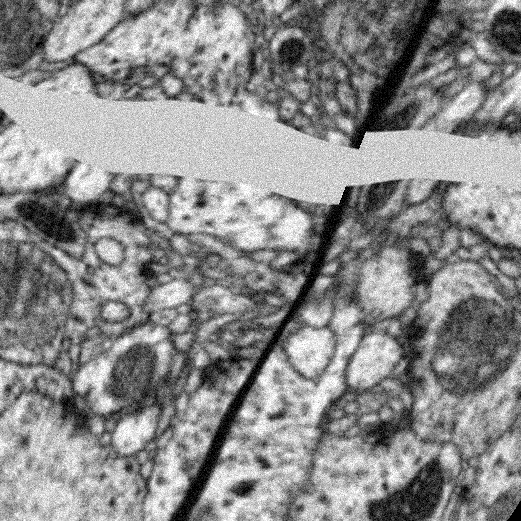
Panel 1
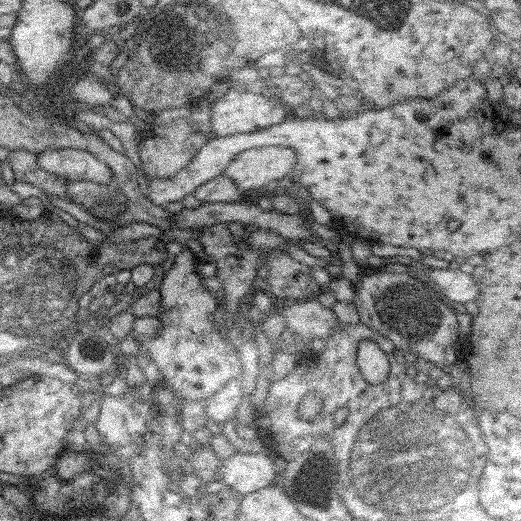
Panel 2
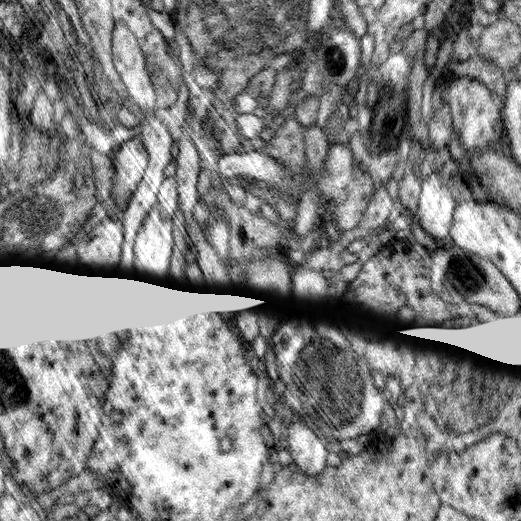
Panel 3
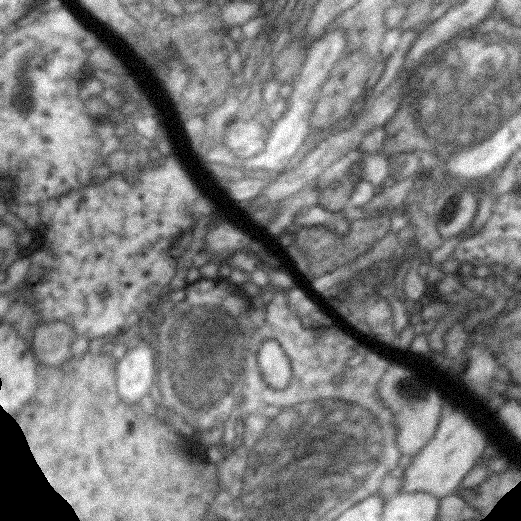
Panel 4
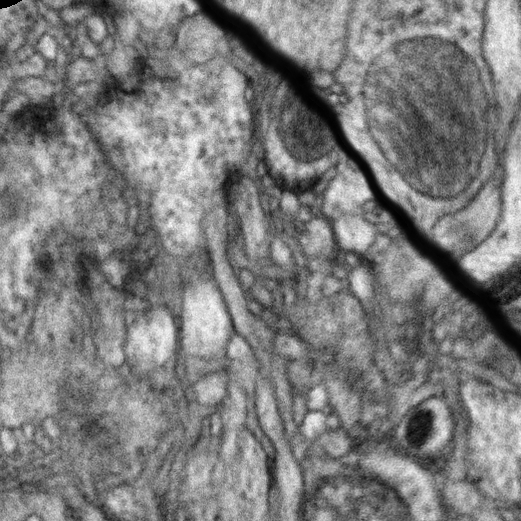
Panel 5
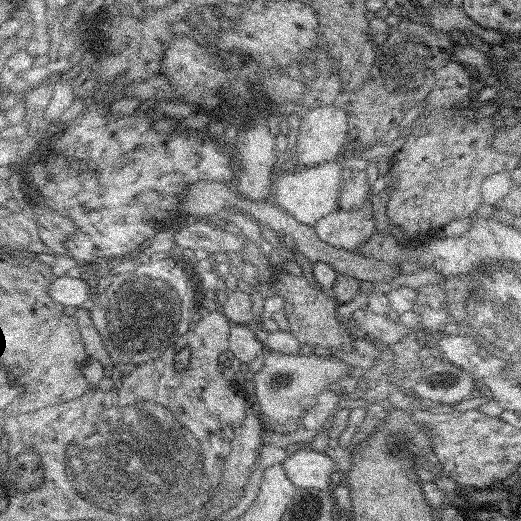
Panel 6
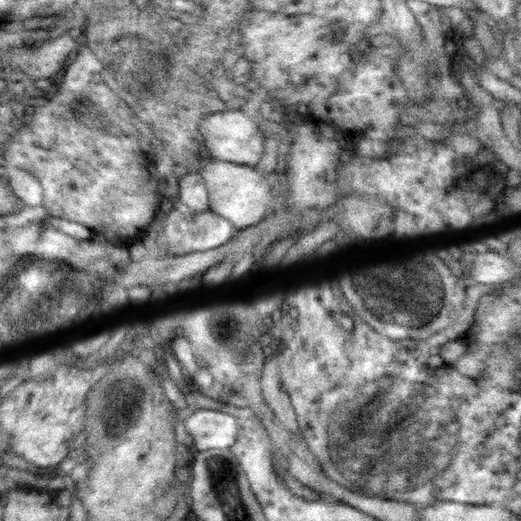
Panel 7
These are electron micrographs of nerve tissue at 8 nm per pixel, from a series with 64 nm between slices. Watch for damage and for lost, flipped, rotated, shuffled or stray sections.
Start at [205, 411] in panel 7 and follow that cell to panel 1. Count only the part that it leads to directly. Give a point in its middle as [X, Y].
[87, 182]

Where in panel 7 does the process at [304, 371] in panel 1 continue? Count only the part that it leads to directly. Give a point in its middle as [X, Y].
[236, 191]

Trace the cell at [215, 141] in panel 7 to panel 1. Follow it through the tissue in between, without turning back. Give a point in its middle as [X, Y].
[376, 356]

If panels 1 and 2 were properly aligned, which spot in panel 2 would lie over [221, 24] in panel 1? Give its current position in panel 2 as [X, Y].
[112, 438]

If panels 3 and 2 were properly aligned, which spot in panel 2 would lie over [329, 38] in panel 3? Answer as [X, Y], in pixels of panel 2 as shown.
[72, 346]

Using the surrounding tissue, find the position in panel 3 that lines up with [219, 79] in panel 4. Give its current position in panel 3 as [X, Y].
[79, 162]

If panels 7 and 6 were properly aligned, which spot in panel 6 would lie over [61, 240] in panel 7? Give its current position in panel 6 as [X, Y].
[473, 241]

